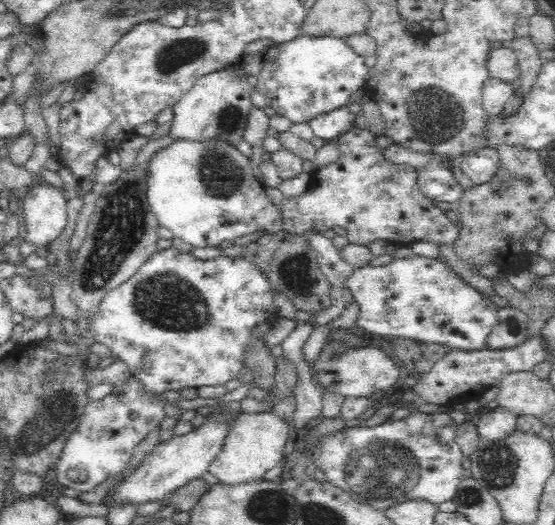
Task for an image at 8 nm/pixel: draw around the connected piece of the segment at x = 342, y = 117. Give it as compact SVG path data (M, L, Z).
M348 105L334 108L331 112L318 114L309 120L314 136L323 138L327 142L334 141L340 134L354 127L354 115L349 111Z

